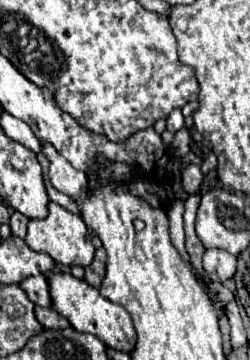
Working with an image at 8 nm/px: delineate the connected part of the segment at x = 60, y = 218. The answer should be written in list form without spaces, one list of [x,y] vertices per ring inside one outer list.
[[[49,202],[49,216],[47,218],[29,222],[25,242],[35,252],[47,252],[57,264],[65,264],[65,266],[85,268],[85,266],[91,264],[93,254],[95,254],[95,246],[91,244],[89,230],[87,230],[85,222],[81,220],[81,216],[67,212],[63,206],[59,206],[55,202]]]

